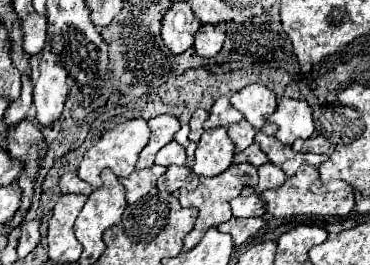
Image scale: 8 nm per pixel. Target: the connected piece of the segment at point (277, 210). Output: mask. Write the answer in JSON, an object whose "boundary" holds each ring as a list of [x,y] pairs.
{"boundary":[[[302,165],[296,175],[288,177],[280,187],[268,189],[262,193],[266,211],[272,213],[274,217],[286,219],[286,217],[296,217],[296,215],[328,215],[328,217],[348,217],[352,207],[354,207],[354,193],[352,187],[344,181],[330,181],[322,183],[318,177],[316,167],[312,165]]]}

